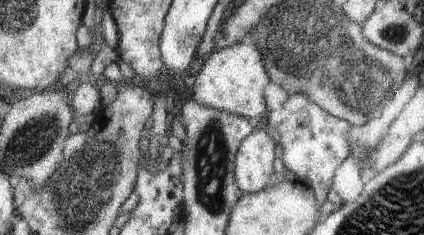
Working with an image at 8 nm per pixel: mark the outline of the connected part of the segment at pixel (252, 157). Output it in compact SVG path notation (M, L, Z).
M263 129L251 131L251 135L241 143L235 159L235 179L237 179L237 183L243 192L250 193L263 190L265 183L270 182L271 173L273 173L273 157L278 156L273 155L273 149L275 149L275 145Z

